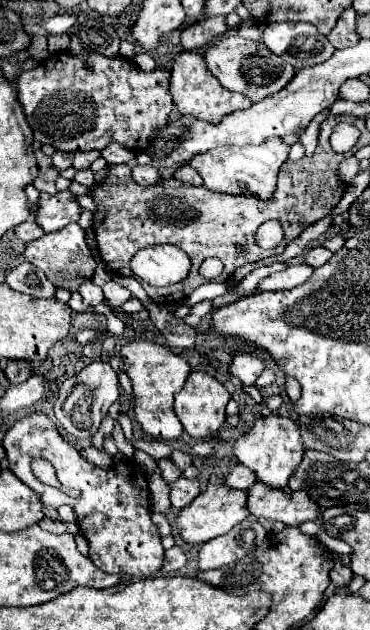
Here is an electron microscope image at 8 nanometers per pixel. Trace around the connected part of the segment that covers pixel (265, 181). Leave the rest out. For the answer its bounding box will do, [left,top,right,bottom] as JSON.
[191,137,289,201]

